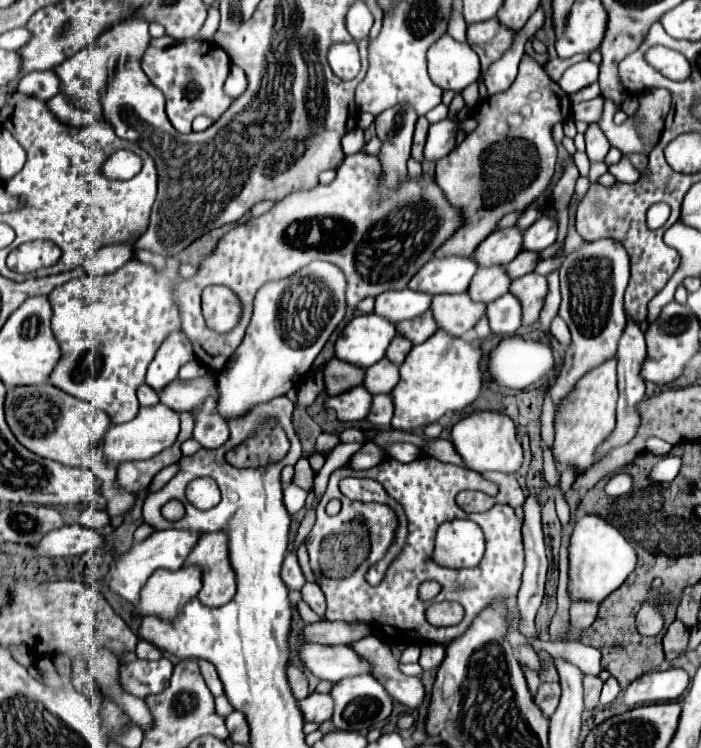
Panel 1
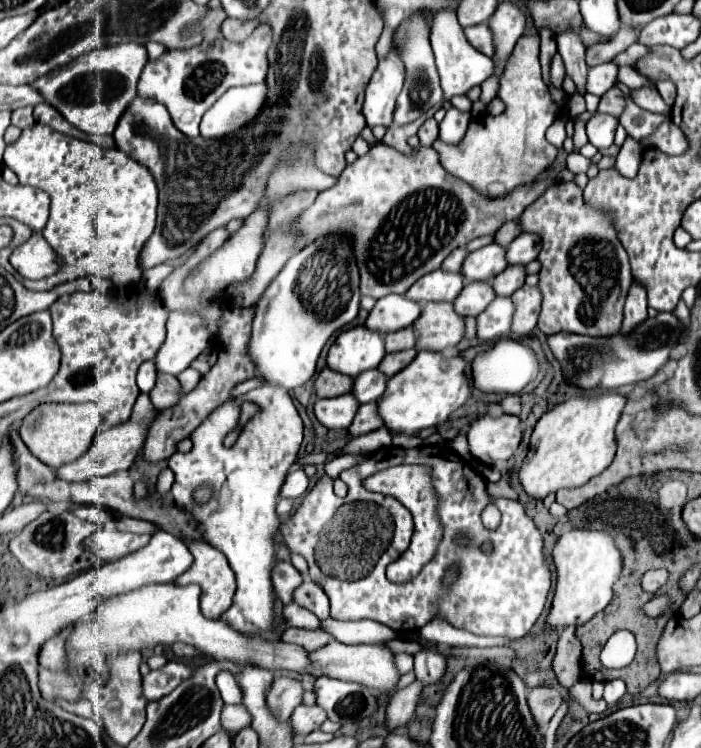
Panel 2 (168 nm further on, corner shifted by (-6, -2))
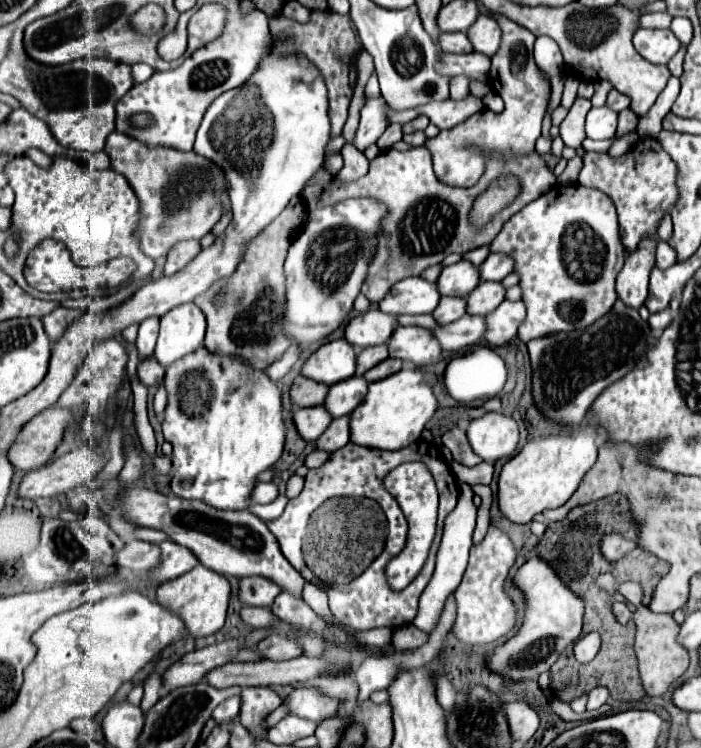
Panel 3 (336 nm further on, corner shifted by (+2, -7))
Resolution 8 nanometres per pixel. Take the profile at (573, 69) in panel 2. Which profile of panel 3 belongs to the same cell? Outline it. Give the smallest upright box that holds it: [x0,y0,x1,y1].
[561,99,591,147]

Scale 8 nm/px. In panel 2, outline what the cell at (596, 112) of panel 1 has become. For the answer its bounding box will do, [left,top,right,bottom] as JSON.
[597,86,625,116]

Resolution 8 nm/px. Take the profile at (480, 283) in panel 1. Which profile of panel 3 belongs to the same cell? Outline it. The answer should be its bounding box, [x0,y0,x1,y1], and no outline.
[431,297,467,325]

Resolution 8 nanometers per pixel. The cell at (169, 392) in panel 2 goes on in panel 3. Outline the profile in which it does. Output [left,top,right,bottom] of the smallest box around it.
[137,357,165,387]

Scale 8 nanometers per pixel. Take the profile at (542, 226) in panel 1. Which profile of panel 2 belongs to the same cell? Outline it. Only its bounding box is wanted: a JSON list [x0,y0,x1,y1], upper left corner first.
[507,234,539,264]

